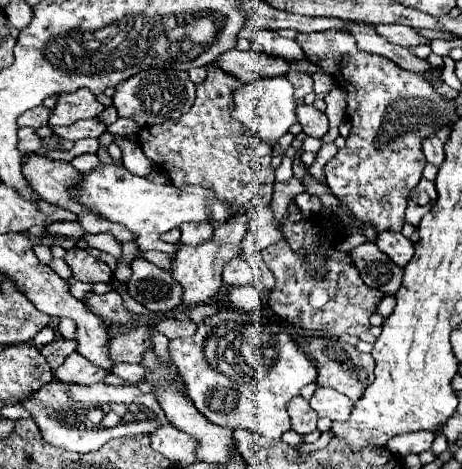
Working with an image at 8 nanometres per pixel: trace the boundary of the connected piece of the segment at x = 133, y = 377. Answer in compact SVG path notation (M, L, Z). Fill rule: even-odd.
M115 363L115 365L113 365L113 373L119 375L119 377L123 377L123 379L127 379L129 383L141 383L145 369L143 369L143 367L137 367L137 365Z

